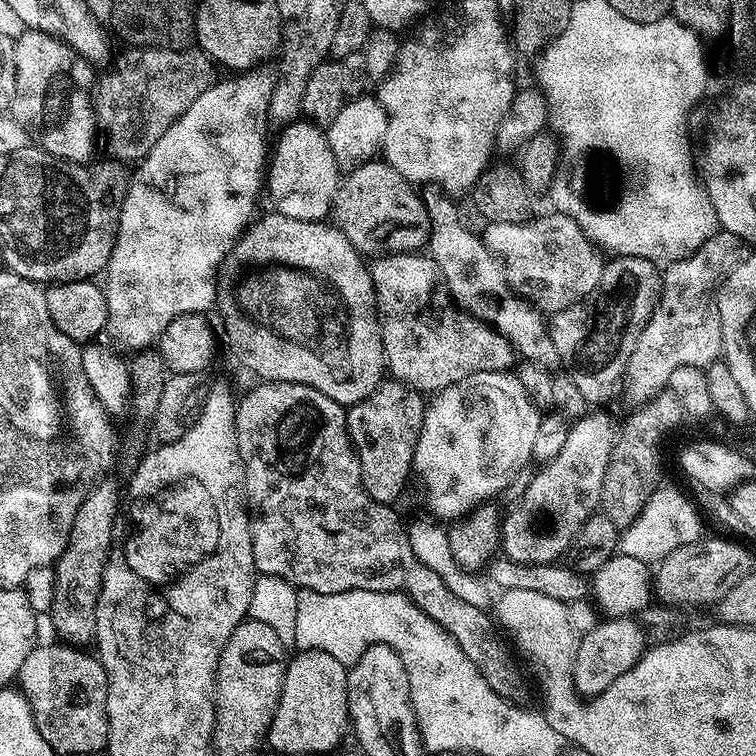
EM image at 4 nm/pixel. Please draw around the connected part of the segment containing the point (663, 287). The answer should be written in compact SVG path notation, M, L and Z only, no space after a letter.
M718 230L694 254L663 269L660 281L660 299L652 311L650 322L638 334L638 342L624 367L622 377L622 396L641 406L665 391L670 374L678 366L698 366L707 369L721 359L722 322L716 305L716 294L724 277L744 261L745 241L734 234Z

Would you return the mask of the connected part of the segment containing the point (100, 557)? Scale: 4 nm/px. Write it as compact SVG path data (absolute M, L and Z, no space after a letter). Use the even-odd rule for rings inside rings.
M101 479L93 487L82 502L82 506L78 506L78 514L74 514L74 526L68 535L68 544L54 565L56 577L54 578L54 602L50 619L52 619L53 630L60 635L57 637L69 646L91 645L96 635L96 607L100 597L100 587L104 581L104 567L108 564L108 550L112 546L112 528L116 525L118 509L122 503L121 493L118 488L116 492L115 482L103 480Z

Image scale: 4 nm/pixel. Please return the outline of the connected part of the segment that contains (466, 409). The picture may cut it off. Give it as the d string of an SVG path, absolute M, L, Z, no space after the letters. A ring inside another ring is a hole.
M512 370L471 372L469 376L453 379L451 384L443 385L431 399L424 409L422 430L412 455L412 472L414 480L420 483L424 491L424 504L433 512L431 515L440 522L456 522L481 504L496 498L492 496L506 491L512 479L529 466L534 437L542 416L530 402L526 390L522 390L519 375Z

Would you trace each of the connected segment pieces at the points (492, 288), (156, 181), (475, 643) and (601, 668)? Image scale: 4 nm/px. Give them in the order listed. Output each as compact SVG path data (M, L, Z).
M428 186L423 189L422 195L428 216L432 220L430 255L432 259L436 261L436 266L441 277L446 280L450 276L456 276L456 280L464 280L464 288L468 288L468 296L476 296L476 292L484 292L484 294L480 296L480 300L484 300L484 297L500 296L500 299L488 300L488 308L492 308L492 304L500 304L499 309L504 308L505 298L513 300L517 295L509 289L508 279L504 277L504 270L499 259L492 255L492 251L484 245L483 239L481 239L477 233L475 236L475 234L460 221L460 212L456 209L455 202L452 201L455 199L453 199L449 193L435 186Z
M257 66L255 68L248 69L247 72L237 72L235 74L229 75L229 80L224 80L224 78L217 79L215 84L210 85L206 90L202 90L202 94L198 94L198 98L194 98L194 102L190 102L190 106L175 122L170 126L170 130L166 130L166 134L162 134L162 138L158 138L156 145L148 151L148 155L144 157L143 160L139 161L135 165L134 175L128 181L128 193L126 198L122 202L122 210L120 211L120 225L116 231L116 245L114 250L110 254L110 262L106 269L106 277L108 276L108 281L103 281L102 287L104 289L104 297L106 298L106 306L108 307L108 320L106 323L106 336L108 334L109 338L113 340L120 348L125 348L128 354L135 354L141 350L148 350L153 347L159 341L162 330L166 330L166 326L170 326L170 322L174 322L174 318L178 318L182 314L194 314L195 312L204 314L209 310L208 307L215 305L218 300L218 277L222 271L222 265L228 259L228 253L232 251L236 241L240 239L242 233L249 227L250 221L253 219L252 211L256 208L256 199L260 196L260 182L262 186L262 181L266 176L266 154L264 158L264 151L269 151L270 140L268 144L268 128L270 129L270 121L268 118L268 103L270 102L270 94L274 94L274 82L276 81L276 72L273 69L264 68L266 66Z
M260 382L257 385L257 388L250 389L244 397L241 395L236 406L236 441L238 442L240 461L244 467L242 499L248 513L248 529L252 539L252 553L254 554L257 573L266 576L277 576L286 582L295 584L297 589L309 588L318 594L338 594L339 592L349 592L355 588L370 590L371 592L402 592L410 597L426 615L437 620L455 638L458 646L462 646L462 654L466 654L466 658L470 658L470 662L474 662L478 674L482 674L482 678L486 678L486 682L490 682L490 690L494 690L507 700L513 702L523 701L524 676L520 673L515 658L512 657L513 649L511 647L508 649L504 645L505 637L498 631L496 620L487 611L484 613L480 604L466 602L462 598L458 598L455 592L449 590L446 584L442 582L442 578L438 578L438 574L434 574L434 570L430 570L428 566L417 559L410 546L405 521L400 521L399 514L395 512L397 509L393 505L383 504L374 498L370 498L370 494L366 491L362 482L360 459L356 457L356 449L352 447L352 440L348 437L348 417L345 405L334 402L334 398L326 398L326 394L322 394L305 384Z
M618 616L601 621L601 624L594 625L588 633L584 632L579 637L580 645L574 663L573 680L578 692L586 698L600 695L610 686L610 682L622 678L622 674L633 668L646 651L646 632L639 619Z

